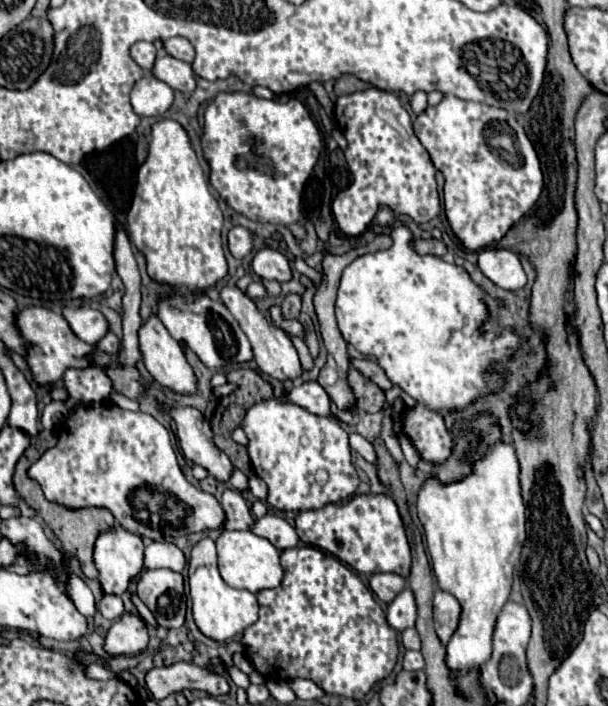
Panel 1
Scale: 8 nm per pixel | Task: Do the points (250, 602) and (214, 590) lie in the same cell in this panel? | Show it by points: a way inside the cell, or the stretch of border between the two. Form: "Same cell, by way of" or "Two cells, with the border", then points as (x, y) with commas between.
Same cell, by way of (218, 604)

